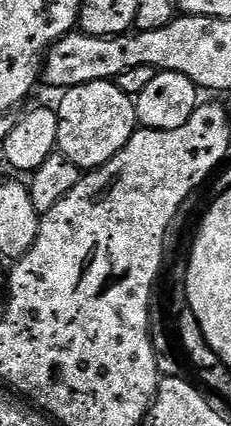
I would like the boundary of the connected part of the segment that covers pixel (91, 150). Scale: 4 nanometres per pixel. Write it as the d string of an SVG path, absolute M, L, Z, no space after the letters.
M104 81L68 87L57 104L58 154L69 157L80 169L94 169L105 165L129 142L137 130L135 105L132 96L121 93L118 82Z

